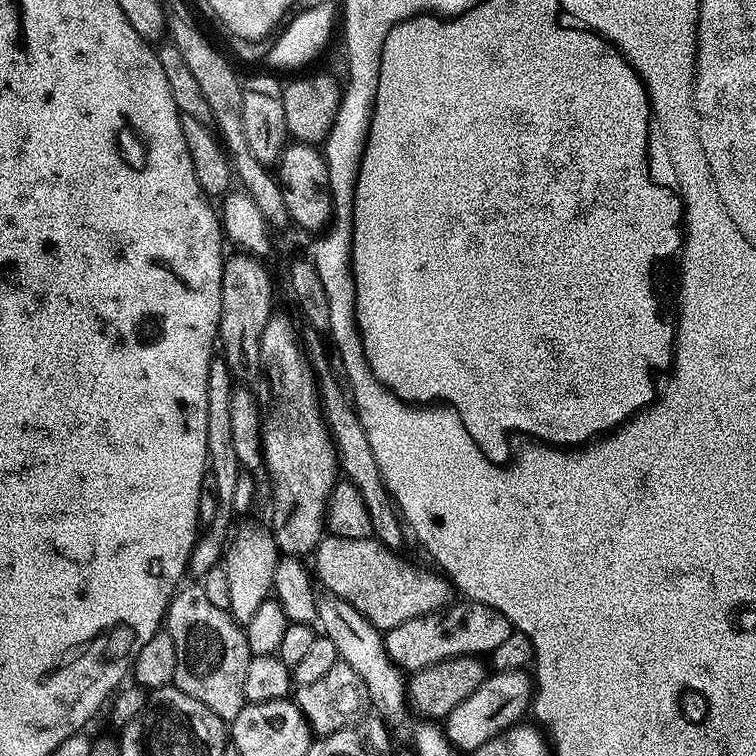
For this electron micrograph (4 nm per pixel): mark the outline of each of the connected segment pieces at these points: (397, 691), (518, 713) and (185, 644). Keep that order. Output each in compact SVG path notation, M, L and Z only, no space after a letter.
M326 587L316 588L315 610L316 620L323 635L332 639L339 657L353 666L366 682L369 699L373 703L403 703L406 698L406 680L401 670L385 652L383 633L360 611L355 610L354 606Z
M527 671L492 672L485 675L482 686L478 686L478 690L474 690L466 702L458 702L458 706L450 710L443 721L442 731L453 749L461 748L464 754L470 754L478 746L490 742L490 738L498 733L521 723L529 711L533 691L534 680Z
M202 586L196 588L181 587L168 603L166 630L174 640L177 651L177 669L174 671L172 684L182 690L182 694L190 694L202 706L214 710L218 718L225 722L234 721L246 705L244 687L246 686L246 666L250 666L253 655L248 649L248 637L245 629L236 623L227 608L214 606L210 598L206 598L206 590Z

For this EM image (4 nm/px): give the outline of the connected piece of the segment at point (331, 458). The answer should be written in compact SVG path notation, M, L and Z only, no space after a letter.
M273 314L268 319L266 330L262 334L262 358L266 380L272 383L272 392L276 395L276 405L272 413L267 413L263 421L264 452L272 452L272 468L276 468L276 480L280 480L280 488L274 492L276 504L276 547L288 558L311 557L316 545L325 535L324 510L328 505L328 495L338 482L338 457L328 425L324 423L320 394L316 379L311 372L311 365L306 361L301 347L298 345L292 330L292 324L286 317Z

